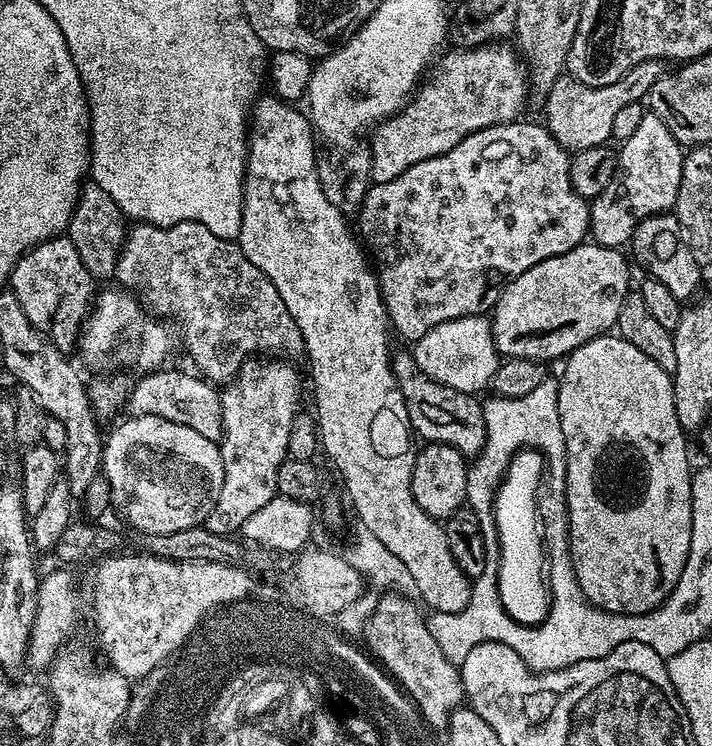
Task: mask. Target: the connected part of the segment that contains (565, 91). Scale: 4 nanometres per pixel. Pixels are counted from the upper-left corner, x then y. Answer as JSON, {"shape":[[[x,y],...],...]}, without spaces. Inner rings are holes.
{"shape":[[[647,60],[626,70],[626,74],[622,74],[618,82],[610,82],[610,86],[586,86],[586,82],[575,80],[570,74],[561,74],[542,105],[542,111],[548,115],[546,127],[553,138],[572,154],[590,146],[608,144],[612,140],[616,115],[626,106],[630,106],[630,102],[643,101],[654,82],[658,82],[665,71],[665,61]]]}

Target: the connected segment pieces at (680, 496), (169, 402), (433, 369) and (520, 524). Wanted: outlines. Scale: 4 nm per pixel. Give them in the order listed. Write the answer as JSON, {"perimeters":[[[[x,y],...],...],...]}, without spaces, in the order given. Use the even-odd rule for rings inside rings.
{"perimeters":[[[[605,334],[590,344],[583,344],[563,361],[564,380],[558,390],[558,414],[564,422],[566,442],[566,502],[568,503],[568,553],[572,555],[572,568],[584,599],[604,612],[622,612],[625,616],[644,616],[659,608],[674,590],[676,577],[682,574],[684,558],[690,550],[692,537],[692,472],[684,472],[684,439],[686,433],[676,422],[674,394],[670,391],[670,376],[655,362],[644,359],[634,346],[625,344],[619,335]]],[[[168,367],[141,375],[140,381],[131,385],[126,401],[127,411],[130,410],[132,416],[161,416],[175,424],[190,426],[190,430],[198,430],[202,438],[219,441],[224,435],[220,392],[212,389],[200,376]]],[[[484,314],[454,318],[434,326],[434,330],[415,341],[411,354],[416,359],[418,370],[425,372],[431,380],[469,394],[480,394],[483,388],[491,385],[494,370],[498,370],[502,359],[496,351],[489,317]]],[[[524,449],[509,457],[493,497],[496,539],[499,542],[499,598],[506,612],[519,624],[528,627],[536,627],[548,616],[550,603],[543,533],[536,508],[543,472],[541,453],[536,449]]]]}

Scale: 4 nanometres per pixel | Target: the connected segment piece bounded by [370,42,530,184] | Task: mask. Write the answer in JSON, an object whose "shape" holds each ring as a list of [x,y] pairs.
{"shape":[[[493,42],[482,44],[478,48],[456,50],[460,52],[445,51],[439,57],[440,69],[431,73],[432,81],[429,84],[421,83],[408,103],[371,133],[373,136],[370,171],[375,183],[390,182],[398,178],[398,174],[410,170],[410,166],[418,166],[418,162],[426,162],[426,158],[434,158],[438,154],[454,150],[454,146],[458,146],[458,142],[462,142],[462,138],[466,138],[472,132],[495,124],[510,124],[523,117],[520,115],[524,112],[524,103],[527,105],[530,100],[528,69],[522,63],[517,49],[507,48],[508,46],[504,42]]]}

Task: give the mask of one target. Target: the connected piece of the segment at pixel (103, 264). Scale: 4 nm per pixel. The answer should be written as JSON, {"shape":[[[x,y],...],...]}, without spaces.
{"shape":[[[88,182],[81,187],[66,235],[72,240],[84,267],[96,282],[111,281],[115,277],[126,235],[126,217],[124,211],[114,202],[114,198],[110,198],[110,194],[102,190],[102,186]]]}

